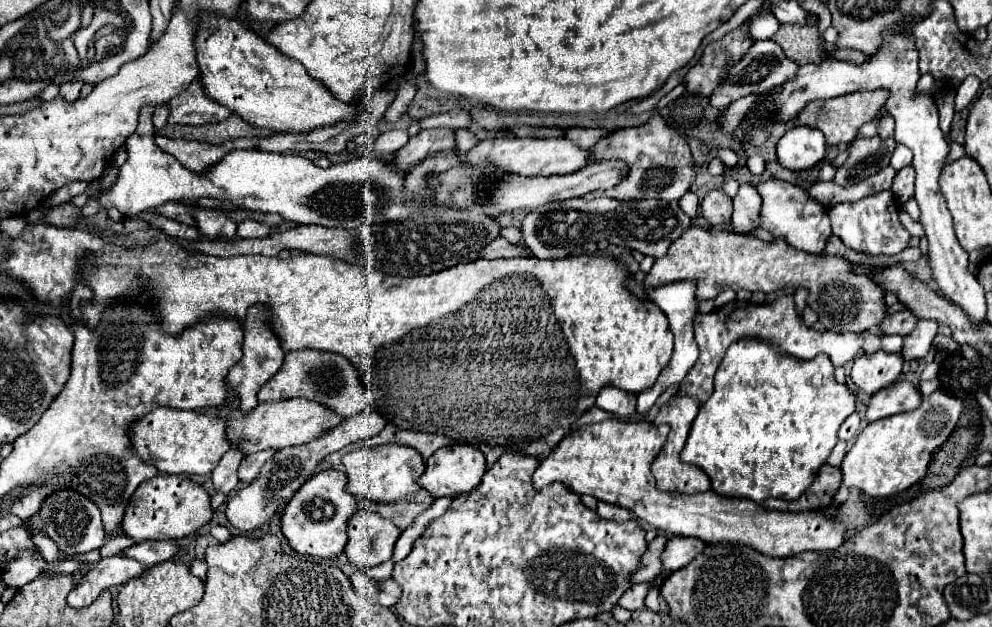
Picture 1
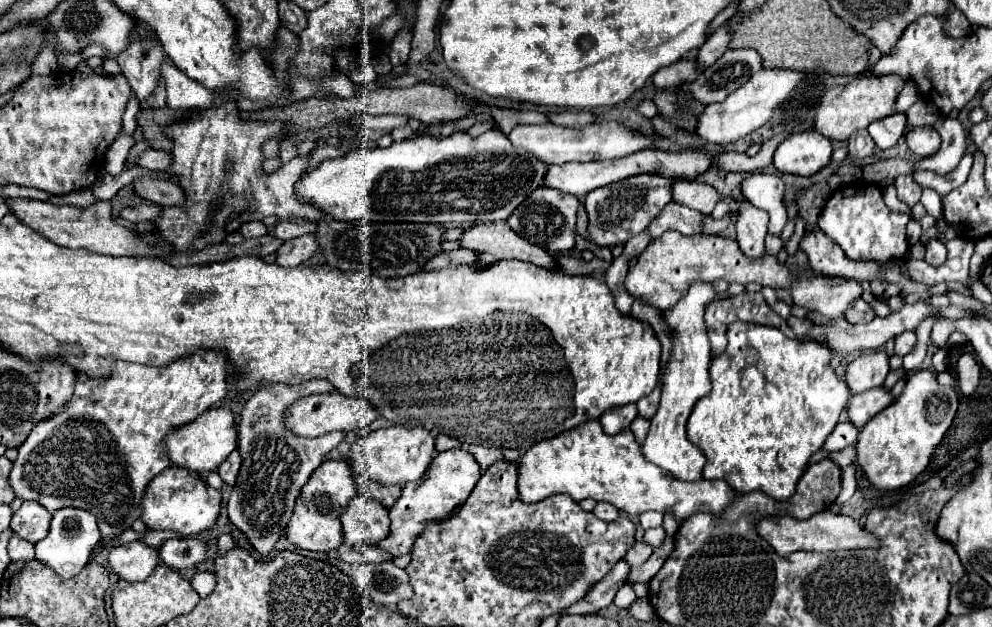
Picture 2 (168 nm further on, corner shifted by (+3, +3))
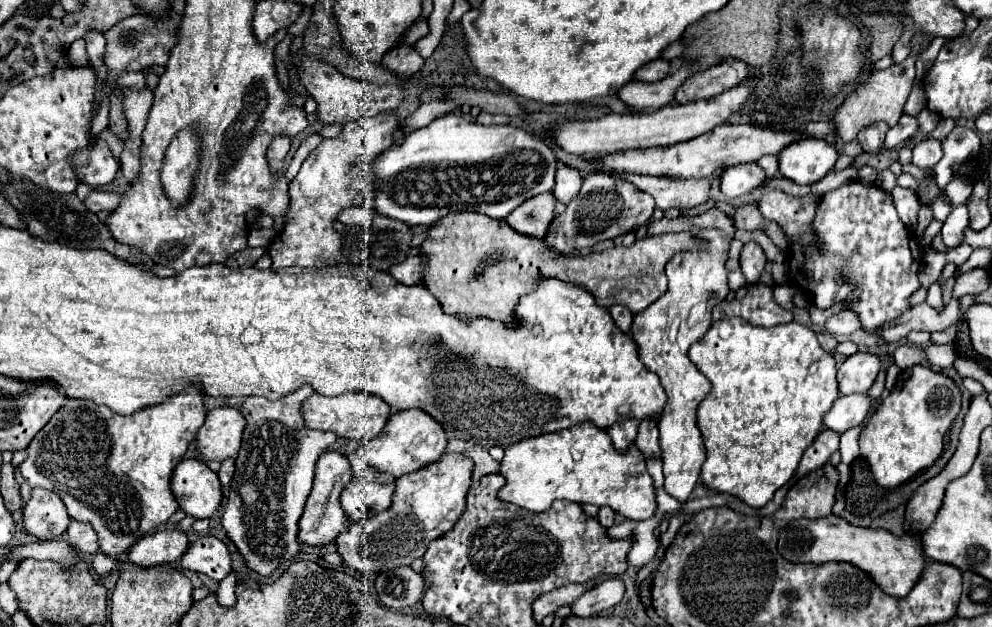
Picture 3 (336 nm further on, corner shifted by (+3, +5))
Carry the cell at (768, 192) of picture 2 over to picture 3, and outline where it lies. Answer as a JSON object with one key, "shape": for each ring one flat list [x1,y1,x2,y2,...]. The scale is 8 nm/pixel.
{"shape":[[754,162,750,164,734,164,726,166,720,172,720,190,728,198,736,198,742,194,748,194,750,190,762,186,766,180,762,168,758,168]]}

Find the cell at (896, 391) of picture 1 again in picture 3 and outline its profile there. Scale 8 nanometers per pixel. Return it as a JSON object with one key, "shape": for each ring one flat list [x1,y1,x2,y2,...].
{"shape":[[854,394,840,396,830,408,830,412,826,412,826,416,822,418,822,424,824,428,842,434,848,428,854,428,862,422,862,418,868,414,868,406,870,406,868,396,854,396]]}

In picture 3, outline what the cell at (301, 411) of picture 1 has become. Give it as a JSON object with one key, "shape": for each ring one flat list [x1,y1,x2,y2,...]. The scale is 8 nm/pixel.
{"shape":[[346,392,340,396,312,394,302,404,302,416,304,416,308,428,332,430,342,438,350,438,350,440,364,444,382,432,382,428,386,426,388,418,390,418,390,406,386,402,382,402,378,396,366,394,366,392]]}

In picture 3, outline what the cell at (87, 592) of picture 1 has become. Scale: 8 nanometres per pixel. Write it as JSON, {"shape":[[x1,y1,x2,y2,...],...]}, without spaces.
{"shape":[[158,530,158,532,146,534,144,538,140,538,128,552,128,558,130,562,142,568,150,568,156,564,170,564,182,558,182,554,186,554,188,544,190,540,186,532]]}

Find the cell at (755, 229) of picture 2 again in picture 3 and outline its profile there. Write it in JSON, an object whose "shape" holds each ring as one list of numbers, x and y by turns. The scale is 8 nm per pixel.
{"shape":[[754,242,744,244,742,256,740,256,740,268,742,268,742,272,744,272,750,286,760,284,764,266,766,266,766,256,764,256,762,248,758,244,754,244]]}

